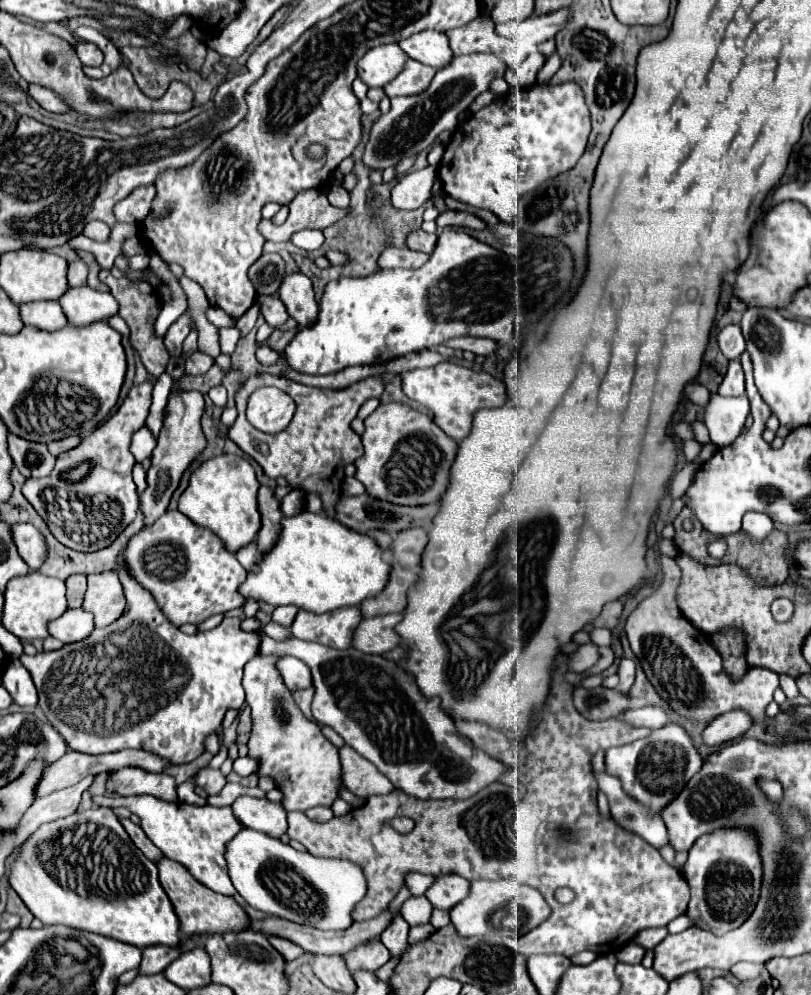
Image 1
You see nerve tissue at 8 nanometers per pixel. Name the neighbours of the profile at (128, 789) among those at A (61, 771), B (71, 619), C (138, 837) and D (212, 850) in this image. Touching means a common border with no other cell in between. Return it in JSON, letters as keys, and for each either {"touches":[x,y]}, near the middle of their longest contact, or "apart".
{"A":{"touches":[137,767]},"B":"apart","C":"apart","D":{"touches":[145,794]}}

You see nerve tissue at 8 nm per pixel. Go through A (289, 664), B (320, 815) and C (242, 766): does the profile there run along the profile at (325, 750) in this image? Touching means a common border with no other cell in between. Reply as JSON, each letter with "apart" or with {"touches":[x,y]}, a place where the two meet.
{"A":{"touches":[280,675]},"B":{"touches":[317,806]},"C":{"touches":[254,760]}}

